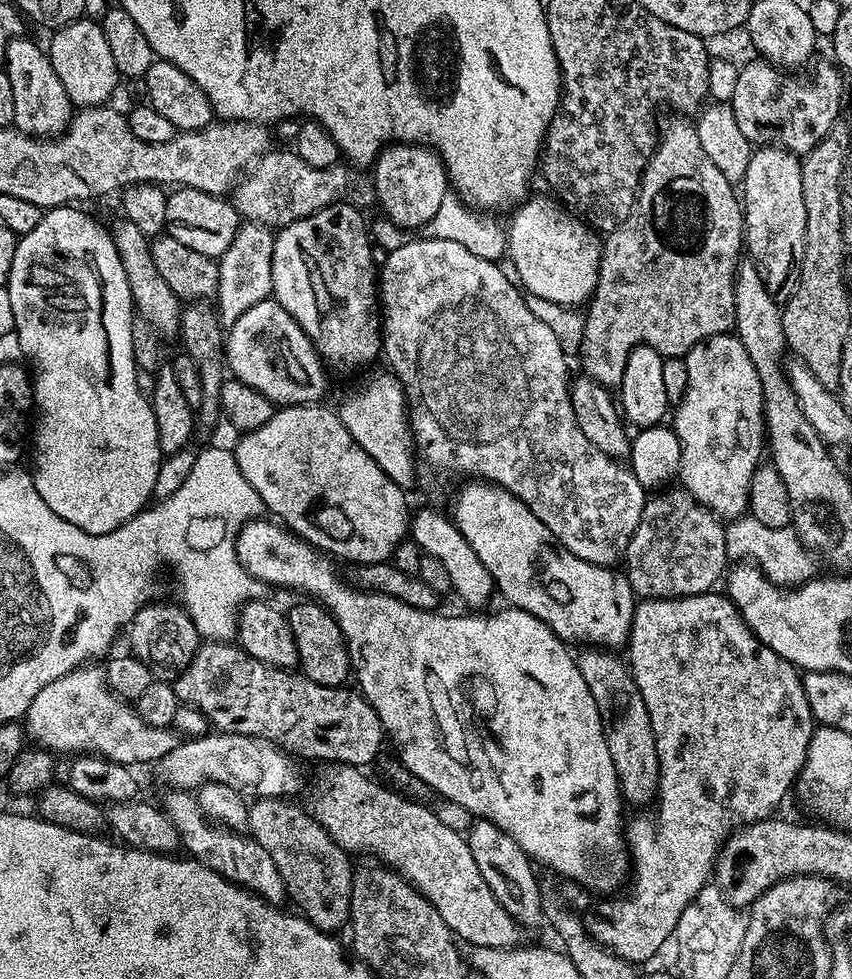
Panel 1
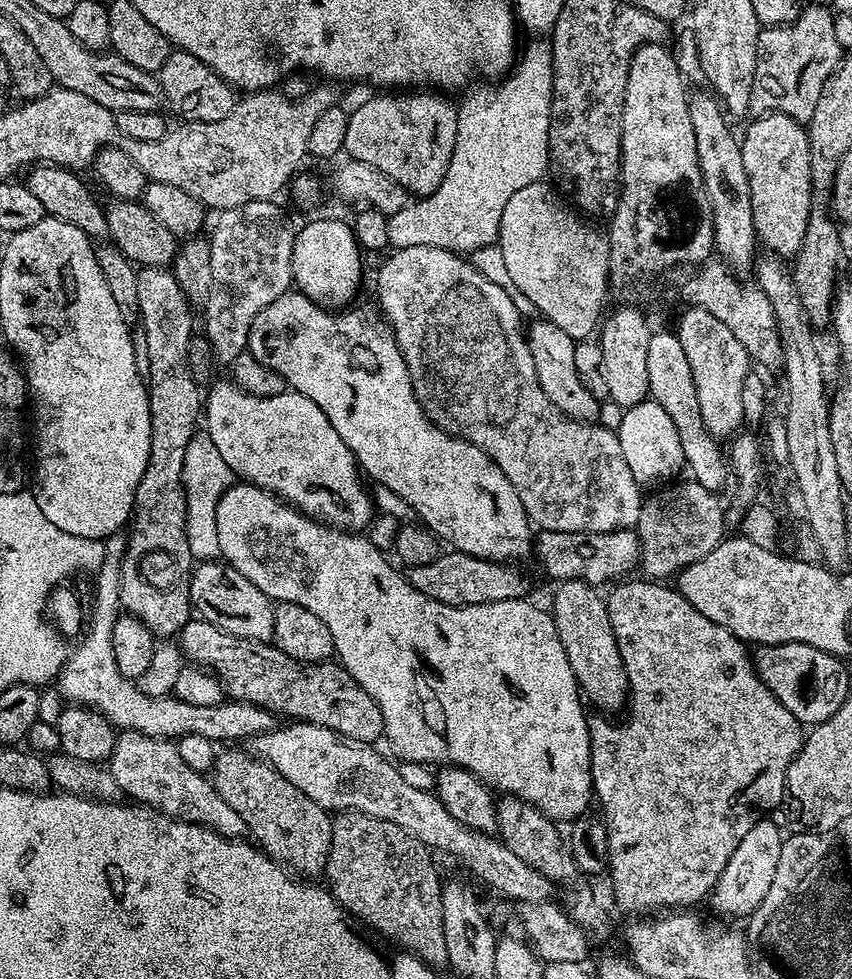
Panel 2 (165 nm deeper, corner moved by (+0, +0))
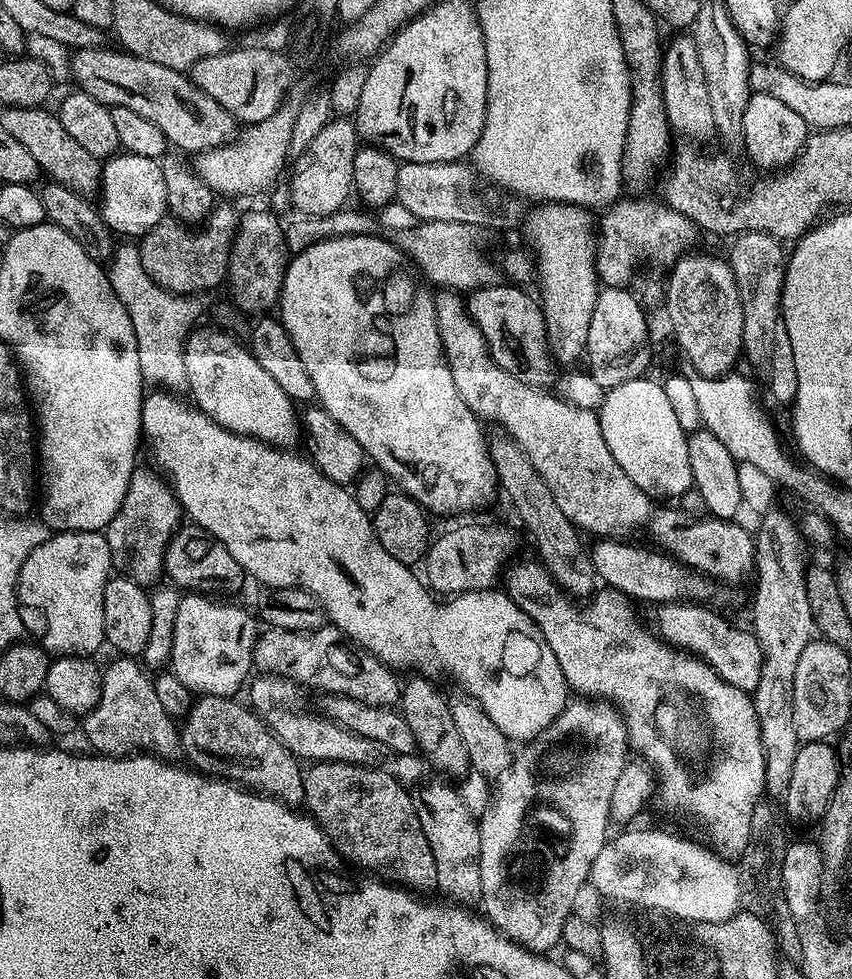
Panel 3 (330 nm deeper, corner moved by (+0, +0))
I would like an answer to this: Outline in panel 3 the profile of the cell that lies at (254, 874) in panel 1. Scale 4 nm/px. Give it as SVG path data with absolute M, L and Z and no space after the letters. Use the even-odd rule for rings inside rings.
M116 659L120 660L103 669L102 698L98 698L98 706L82 720L82 732L84 728L84 736L92 747L89 749L117 758L129 750L161 758L179 757L182 752L180 730L174 717L162 710L162 702L158 702L158 694L154 694L153 677L135 659Z

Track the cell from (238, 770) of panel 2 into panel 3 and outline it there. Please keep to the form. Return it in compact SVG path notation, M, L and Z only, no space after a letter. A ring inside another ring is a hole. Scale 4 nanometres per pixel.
M200 696L193 703L191 710L179 725L180 746L183 755L188 755L187 763L195 771L203 772L205 776L231 782L257 794L274 796L289 806L303 805L304 772L301 761L293 756L290 750L286 750L286 746L282 746L275 732L247 703L239 704L238 701L239 699L226 696Z

